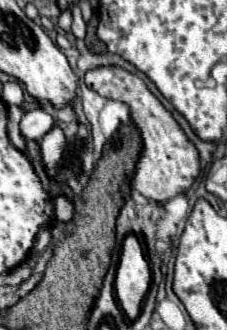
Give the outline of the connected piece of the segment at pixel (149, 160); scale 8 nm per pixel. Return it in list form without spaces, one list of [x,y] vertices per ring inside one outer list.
[[[105,65],[105,67],[87,71],[85,83],[89,89],[99,93],[101,97],[115,99],[129,105],[131,119],[137,125],[143,139],[143,149],[135,165],[131,187],[155,203],[161,203],[165,199],[171,199],[173,195],[181,195],[189,191],[189,187],[199,177],[199,153],[193,147],[193,143],[185,137],[185,133],[177,125],[177,121],[171,117],[171,113],[147,89],[147,85],[137,75],[117,65]]]

